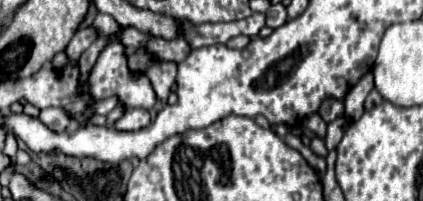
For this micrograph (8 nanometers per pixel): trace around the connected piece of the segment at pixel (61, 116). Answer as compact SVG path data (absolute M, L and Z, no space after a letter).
M46 108L40 112L40 122L48 128L52 128L52 132L62 132L66 128L72 126L72 118L62 110L62 108Z

